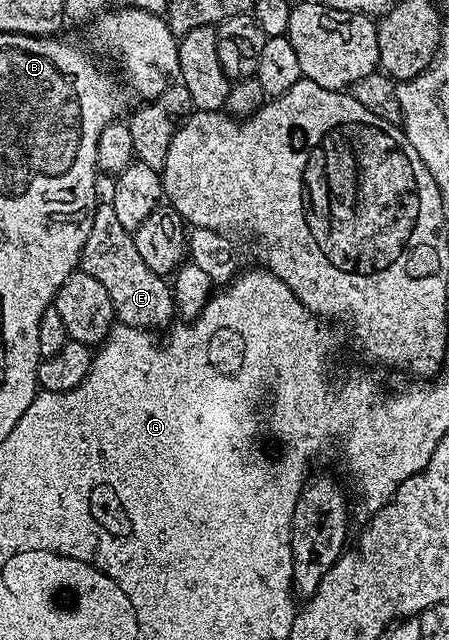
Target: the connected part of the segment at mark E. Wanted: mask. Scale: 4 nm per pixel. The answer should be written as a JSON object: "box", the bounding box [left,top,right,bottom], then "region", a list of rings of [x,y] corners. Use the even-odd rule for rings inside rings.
{"box":[79,203,176,331],"region":[[[111,203],[97,204],[91,215],[90,235],[86,235],[86,243],[80,252],[79,268],[94,275],[94,279],[106,287],[106,295],[110,295],[112,312],[119,324],[149,331],[156,331],[159,325],[167,326],[176,313],[171,284],[161,274],[146,267],[142,255],[138,255],[138,247],[134,247],[132,233],[122,227]]]}

